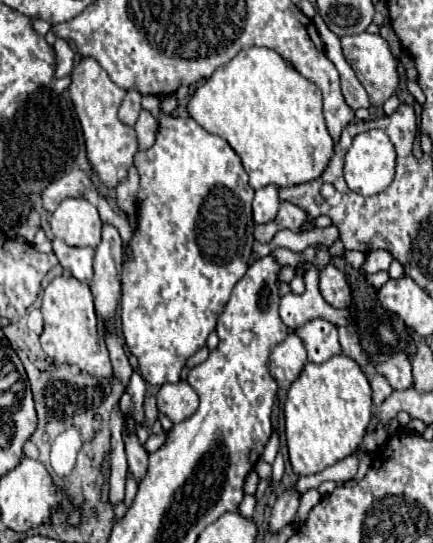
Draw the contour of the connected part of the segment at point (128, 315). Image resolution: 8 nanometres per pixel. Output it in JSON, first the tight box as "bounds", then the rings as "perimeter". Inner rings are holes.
{"bounds":[120,107,254,385],"perimeter":[[[160,107],[160,127],[156,133],[156,141],[152,147],[138,151],[134,157],[134,167],[138,169],[140,175],[140,187],[138,187],[138,225],[132,231],[130,241],[126,243],[130,255],[128,259],[124,259],[122,265],[122,309],[120,309],[120,317],[122,317],[122,337],[126,341],[128,351],[138,359],[140,363],[140,375],[144,377],[146,383],[150,385],[164,385],[164,383],[176,383],[180,381],[180,371],[186,363],[188,357],[192,357],[200,347],[206,345],[208,335],[216,329],[218,317],[224,311],[232,287],[236,285],[236,281],[246,273],[250,261],[252,261],[252,243],[254,243],[254,221],[252,221],[252,197],[254,197],[254,189],[248,185],[248,175],[242,169],[240,157],[232,151],[232,147],[220,139],[218,135],[208,133],[204,127],[200,127],[194,119],[190,117],[174,117],[162,111]]]}

